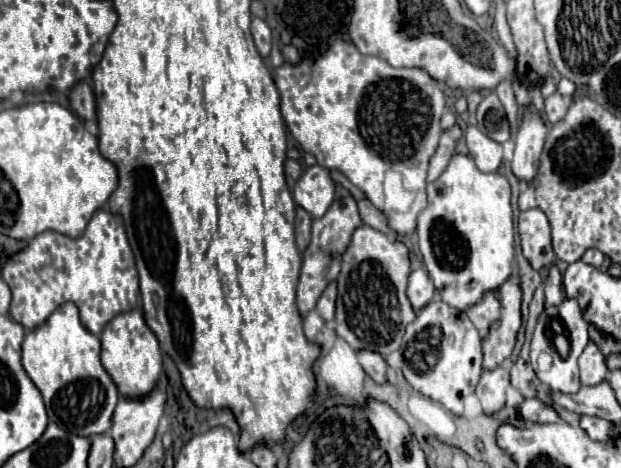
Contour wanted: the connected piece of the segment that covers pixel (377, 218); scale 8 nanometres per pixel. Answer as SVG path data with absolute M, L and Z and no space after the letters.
M359 199L359 201L357 201L357 207L359 207L359 215L361 215L361 219L363 219L365 225L369 225L369 227L373 227L373 229L379 229L379 231L383 231L383 233L387 233L387 235L391 233L389 227L387 227L387 223L385 223L385 215L381 215L381 211L375 209L369 201Z

